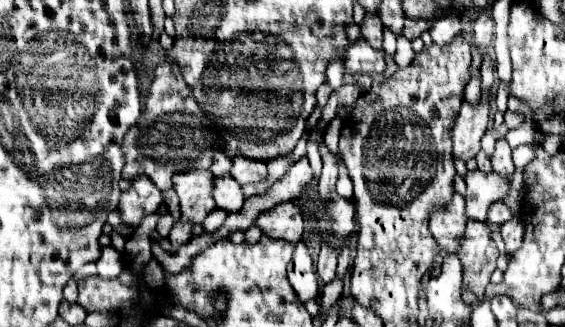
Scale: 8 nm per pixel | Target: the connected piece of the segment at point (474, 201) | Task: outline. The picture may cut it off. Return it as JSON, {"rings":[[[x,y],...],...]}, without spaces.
{"rings":[[[468,172],[466,180],[466,216],[470,220],[486,220],[486,212],[492,202],[502,200],[510,190],[510,178],[502,178],[496,172]]]}

